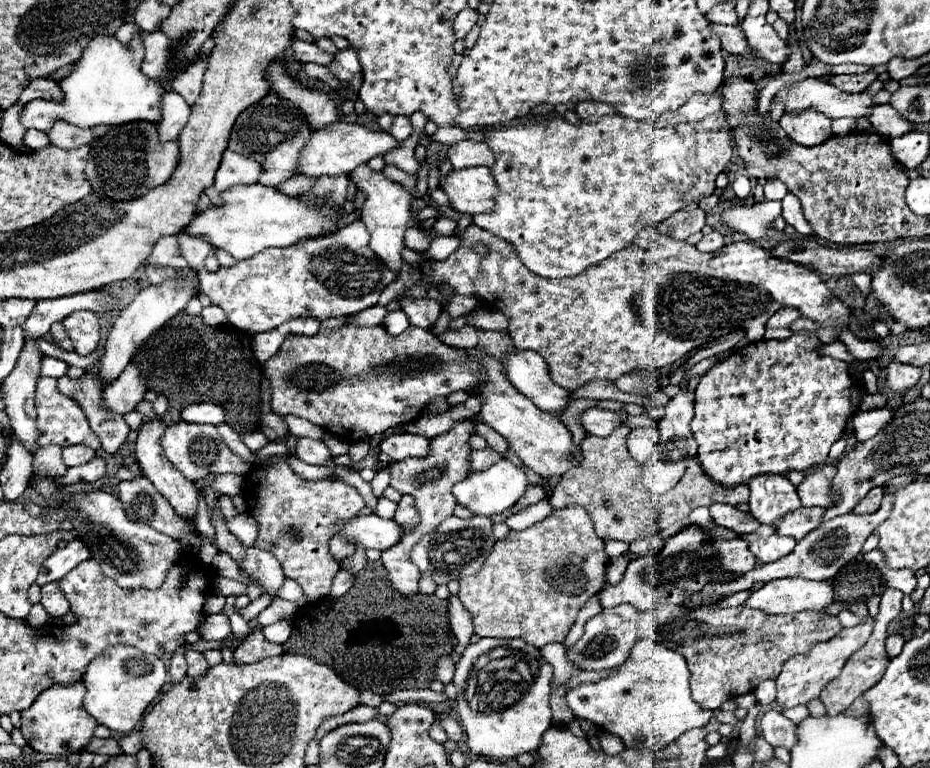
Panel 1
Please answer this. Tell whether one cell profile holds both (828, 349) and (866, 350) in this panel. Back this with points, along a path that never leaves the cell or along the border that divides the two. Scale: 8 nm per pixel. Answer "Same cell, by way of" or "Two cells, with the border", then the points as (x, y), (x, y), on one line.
Two cells, with the border (840, 340), (841, 342), (845, 343), (845, 346), (847, 346), (849, 352), (856, 358), (856, 360)

